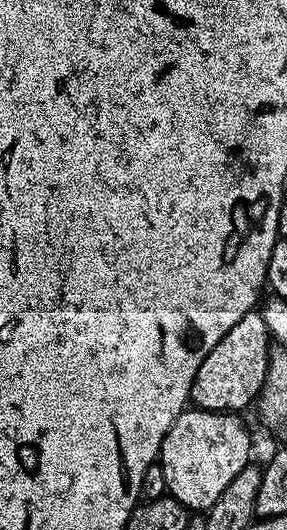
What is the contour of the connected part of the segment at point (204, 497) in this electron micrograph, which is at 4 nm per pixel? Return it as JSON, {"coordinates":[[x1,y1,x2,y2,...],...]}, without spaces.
{"coordinates":[[185,410,180,416,175,419,173,426,165,434,163,439,163,445,159,447,159,455,157,457,157,463,163,467,163,473,165,474,165,486,167,492,175,499,179,504,183,505,188,510,206,510,211,508,217,502,217,498,221,498,221,494,225,494,225,486,229,486,229,482,233,482,233,478,237,478,237,474,241,474,243,468,248,467,249,461,247,460,251,456,251,436,247,433,245,425,239,421,238,415,230,412,205,412,202,410]]}

